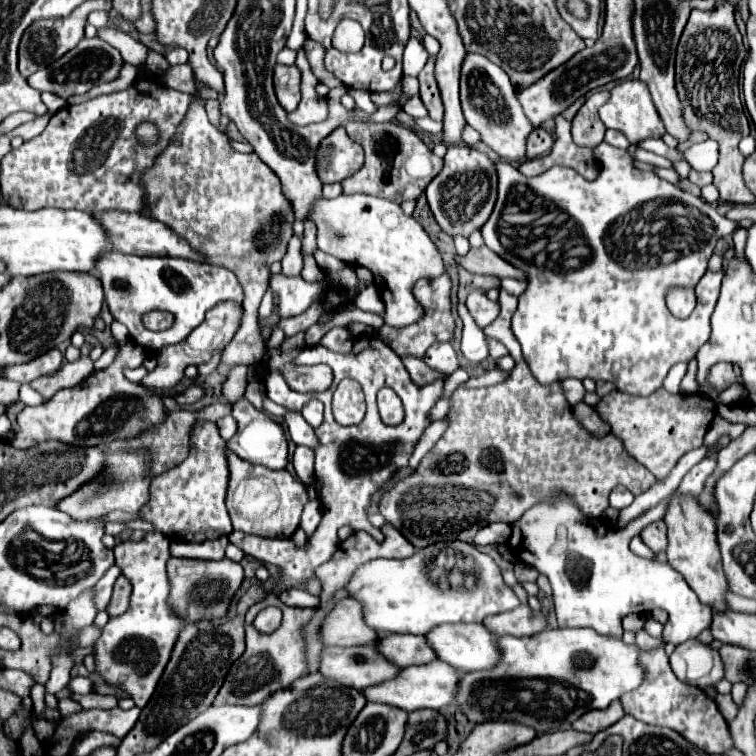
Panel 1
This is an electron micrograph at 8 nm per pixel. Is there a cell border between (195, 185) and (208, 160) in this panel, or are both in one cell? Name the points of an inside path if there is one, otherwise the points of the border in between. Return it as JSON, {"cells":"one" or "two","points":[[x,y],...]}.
{"cells":"one","points":[[200,174]]}

